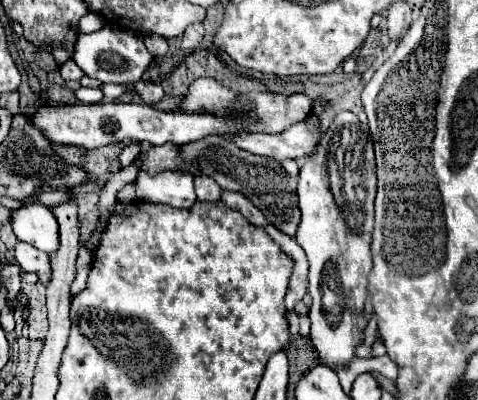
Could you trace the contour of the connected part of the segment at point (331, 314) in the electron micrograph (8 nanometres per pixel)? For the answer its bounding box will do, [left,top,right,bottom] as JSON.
[297,112,375,366]

